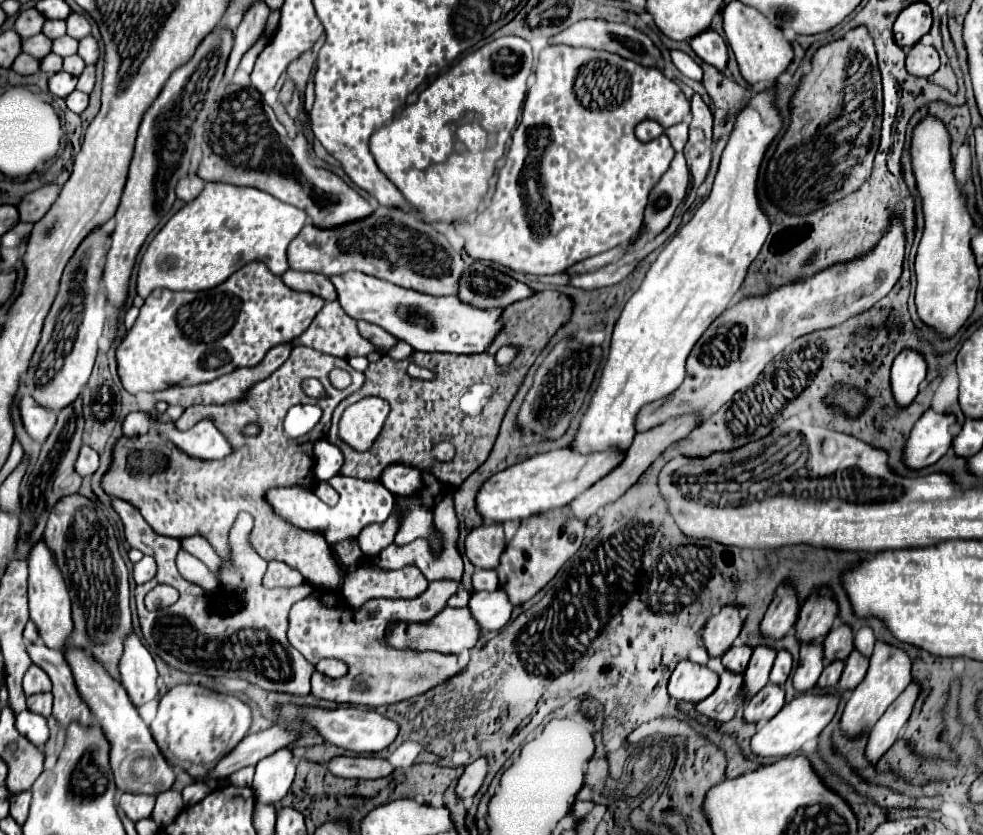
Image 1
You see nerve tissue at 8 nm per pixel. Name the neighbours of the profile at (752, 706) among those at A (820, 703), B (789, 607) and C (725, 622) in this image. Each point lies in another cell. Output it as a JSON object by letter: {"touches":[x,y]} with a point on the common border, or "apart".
{"A":{"touches":[777,713]},"B":"apart","C":"apart"}

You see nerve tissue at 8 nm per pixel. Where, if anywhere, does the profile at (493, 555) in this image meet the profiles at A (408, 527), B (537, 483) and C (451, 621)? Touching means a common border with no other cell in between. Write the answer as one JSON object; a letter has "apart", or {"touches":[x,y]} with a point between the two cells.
{"A":"apart","B":{"touches":[493,522]},"C":"apart"}

